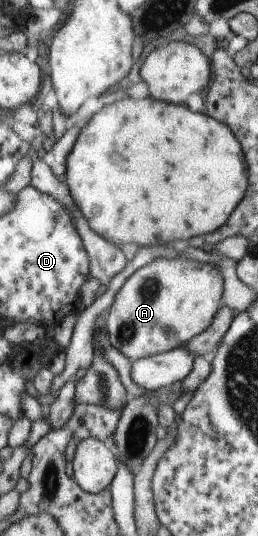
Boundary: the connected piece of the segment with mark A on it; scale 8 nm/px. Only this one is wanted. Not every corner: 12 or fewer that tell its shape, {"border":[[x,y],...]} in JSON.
{"border":[[157,257],[106,310],[139,359],[185,347],[223,308],[214,262]]}

